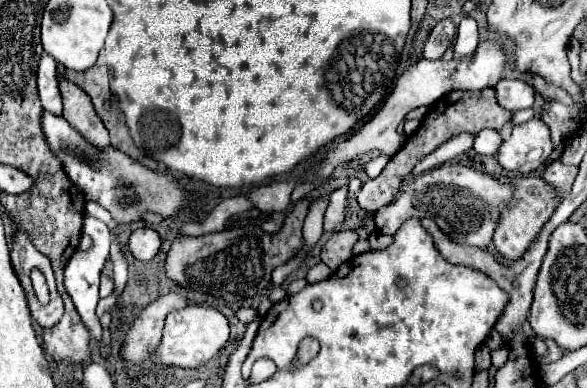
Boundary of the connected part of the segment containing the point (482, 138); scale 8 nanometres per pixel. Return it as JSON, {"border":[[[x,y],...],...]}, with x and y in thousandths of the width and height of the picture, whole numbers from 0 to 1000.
{"border":[[[823,332],[823,338],[809,353],[806,384],[809,384],[816,399],[847,399],[853,369],[857,369],[857,358],[853,358],[850,338]]]}

